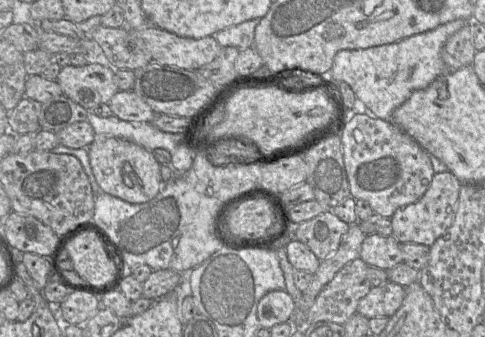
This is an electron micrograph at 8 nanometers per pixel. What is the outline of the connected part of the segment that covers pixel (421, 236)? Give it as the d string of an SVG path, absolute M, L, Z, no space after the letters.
M449 170L436 173L428 190L415 203L399 208L391 216L392 236L399 243L417 243L431 246L452 225L462 183Z

